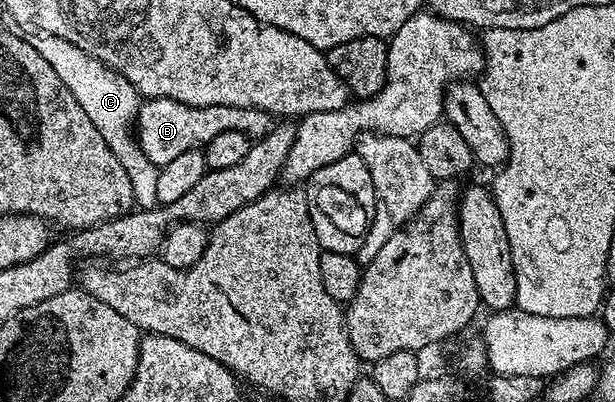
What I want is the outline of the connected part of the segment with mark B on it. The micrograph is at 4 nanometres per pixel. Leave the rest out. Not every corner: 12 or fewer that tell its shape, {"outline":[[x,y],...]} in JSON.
{"outline":[[148,98],[137,141],[157,167],[206,147],[217,132],[252,140],[273,129],[266,110]]}

